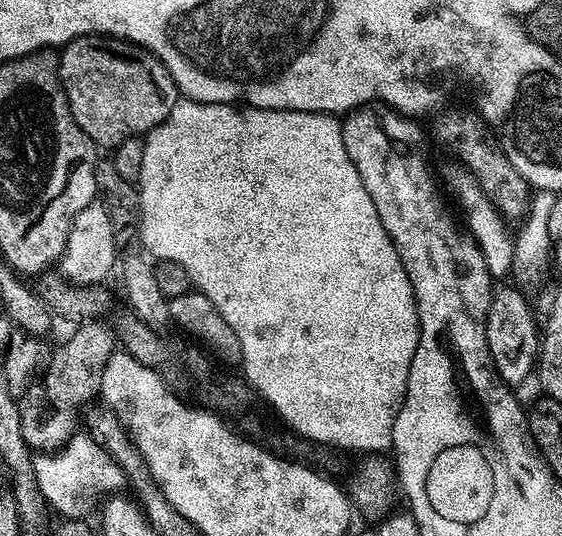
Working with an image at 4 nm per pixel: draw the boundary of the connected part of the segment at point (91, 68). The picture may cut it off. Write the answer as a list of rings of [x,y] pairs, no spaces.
[[[81,36],[65,45],[58,56],[58,76],[62,80],[68,106],[72,110],[72,118],[95,145],[102,147],[103,144],[107,150],[123,144],[125,140],[148,134],[157,124],[163,124],[172,106],[180,99],[173,78],[150,51],[136,44],[127,44],[124,40],[104,36]]]

